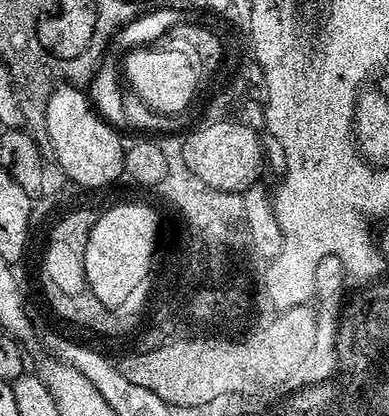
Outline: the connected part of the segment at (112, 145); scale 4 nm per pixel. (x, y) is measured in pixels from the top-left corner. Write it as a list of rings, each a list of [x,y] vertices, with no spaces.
[[[61,84],[50,96],[50,104],[46,104],[46,122],[52,129],[52,138],[56,138],[56,150],[60,159],[55,163],[64,162],[66,167],[65,179],[70,183],[73,178],[80,178],[80,182],[88,182],[93,188],[108,188],[108,178],[112,174],[124,174],[124,152],[126,142],[123,142],[121,131],[114,129],[105,122],[96,109],[93,108],[89,95],[81,87],[71,84]]]

